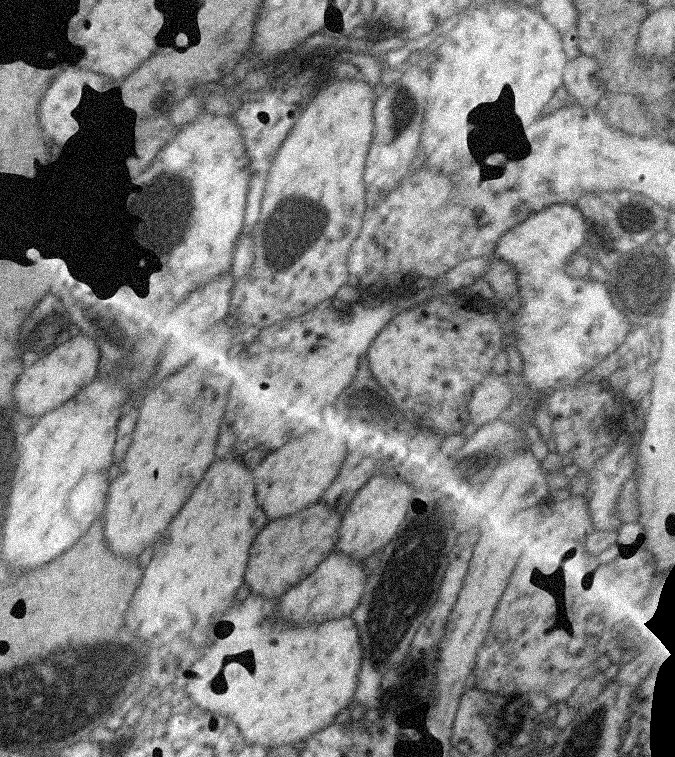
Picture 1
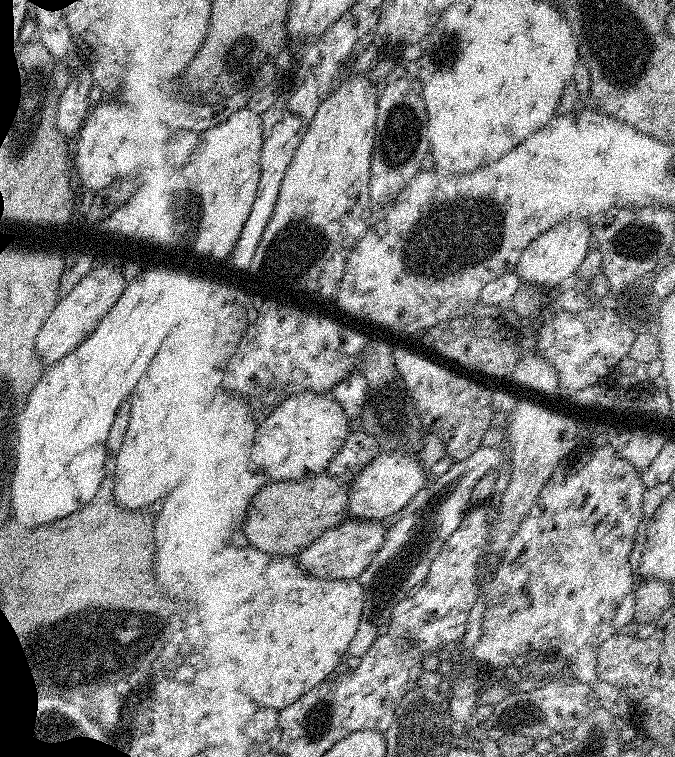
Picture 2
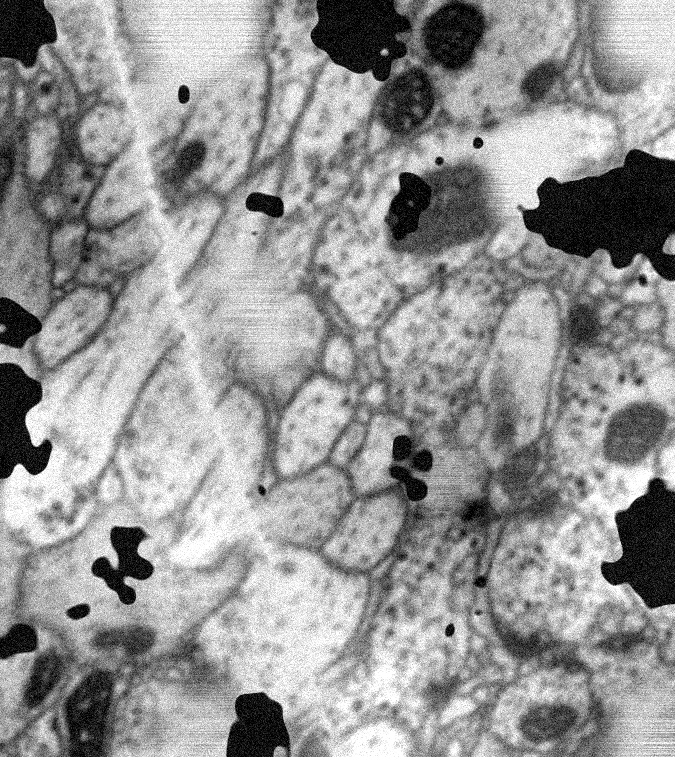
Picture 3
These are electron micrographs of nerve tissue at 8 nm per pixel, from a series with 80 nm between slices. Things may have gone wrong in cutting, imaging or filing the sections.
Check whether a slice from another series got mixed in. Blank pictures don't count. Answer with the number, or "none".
none

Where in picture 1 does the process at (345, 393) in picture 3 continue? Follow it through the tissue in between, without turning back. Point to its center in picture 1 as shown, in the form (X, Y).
(292, 478)

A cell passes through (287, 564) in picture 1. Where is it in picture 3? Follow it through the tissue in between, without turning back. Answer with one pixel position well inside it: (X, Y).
(302, 512)

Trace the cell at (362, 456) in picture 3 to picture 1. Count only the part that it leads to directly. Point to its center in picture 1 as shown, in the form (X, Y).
(373, 519)

